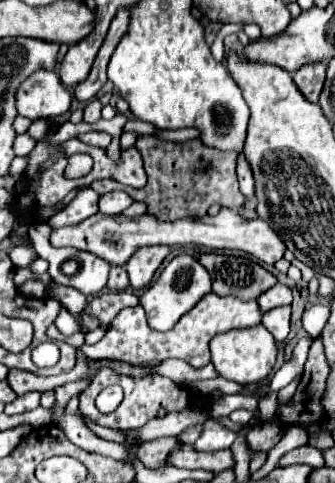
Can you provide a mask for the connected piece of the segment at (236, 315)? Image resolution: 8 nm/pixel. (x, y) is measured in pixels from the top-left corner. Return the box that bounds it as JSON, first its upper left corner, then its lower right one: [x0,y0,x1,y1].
[47,292,261,368]

